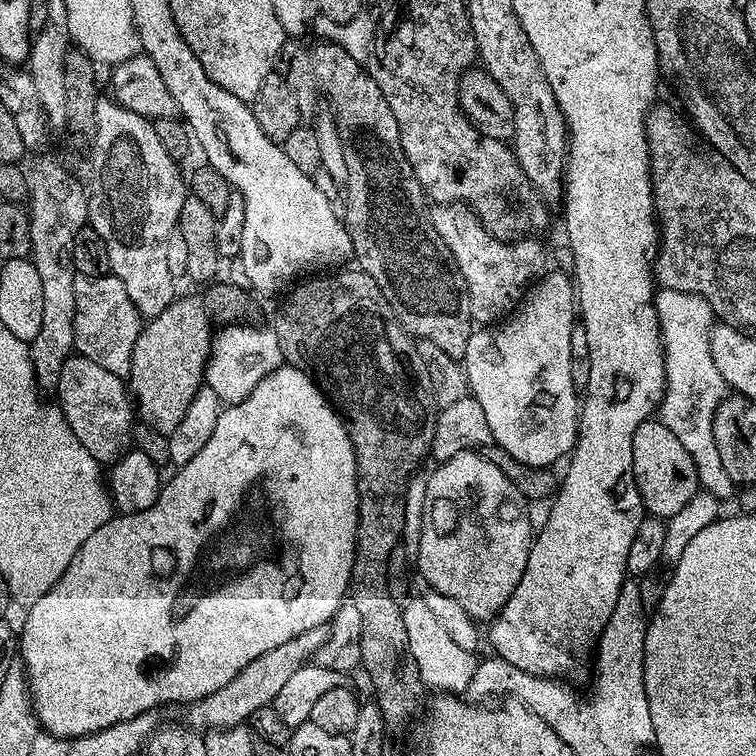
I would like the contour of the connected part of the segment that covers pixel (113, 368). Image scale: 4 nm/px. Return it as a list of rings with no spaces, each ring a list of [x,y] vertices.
[[[77,275],[74,282],[74,342],[79,355],[98,362],[98,366],[110,370],[110,374],[126,378],[130,374],[134,342],[138,342],[141,327],[140,312],[118,277]]]

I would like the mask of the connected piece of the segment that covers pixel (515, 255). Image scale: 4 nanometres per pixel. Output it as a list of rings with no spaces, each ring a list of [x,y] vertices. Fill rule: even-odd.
[[[445,204],[433,209],[430,219],[434,230],[442,234],[468,288],[473,321],[480,326],[491,326],[505,319],[520,303],[525,289],[545,271],[543,246],[536,240],[528,240],[532,238],[501,242],[465,205]]]

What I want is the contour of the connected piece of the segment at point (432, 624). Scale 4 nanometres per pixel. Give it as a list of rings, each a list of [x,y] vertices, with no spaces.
[[[423,598],[403,601],[404,621],[406,622],[406,638],[408,639],[408,653],[414,658],[418,666],[421,682],[429,689],[440,694],[464,694],[476,676],[476,656],[462,650],[462,646],[455,644],[446,634],[446,629],[434,618],[430,606],[426,606]]]

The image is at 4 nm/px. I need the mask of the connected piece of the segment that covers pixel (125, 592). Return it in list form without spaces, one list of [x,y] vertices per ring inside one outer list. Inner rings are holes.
[[[281,366],[275,372],[270,372],[264,376],[262,382],[258,382],[258,386],[254,386],[254,390],[250,390],[250,394],[242,402],[227,405],[221,411],[214,434],[210,434],[210,442],[206,442],[206,446],[202,446],[202,450],[198,450],[198,454],[194,454],[194,458],[190,458],[190,462],[212,482],[212,492],[218,498],[228,498],[228,532],[198,532],[192,524],[176,524],[176,514],[156,504],[141,512],[117,515],[89,533],[89,538],[73,556],[70,566],[65,569],[64,576],[56,582],[54,587],[46,590],[46,594],[42,594],[42,598],[38,598],[33,604],[27,605],[28,617],[24,620],[24,629],[21,627],[18,632],[18,656],[24,661],[24,671],[28,674],[28,690],[32,694],[32,711],[35,712],[36,719],[45,733],[61,738],[85,736],[91,732],[106,730],[118,722],[132,720],[143,712],[156,712],[160,710],[163,704],[191,706],[198,700],[205,700],[207,696],[214,694],[214,690],[222,690],[222,686],[229,684],[244,667],[250,662],[254,662],[254,658],[262,658],[262,654],[266,654],[266,650],[274,650],[278,646],[282,646],[282,642],[290,642],[290,638],[294,638],[306,630],[325,627],[331,621],[333,614],[339,610],[341,604],[345,603],[352,582],[352,567],[356,561],[356,531],[360,517],[360,495],[356,485],[356,455],[354,454],[354,446],[350,442],[348,427],[344,425],[339,412],[329,404],[327,396],[320,390],[320,385],[308,375],[305,369],[299,366]],[[220,482],[228,484],[228,488],[224,490],[224,494],[228,494],[228,496],[220,496]]]

